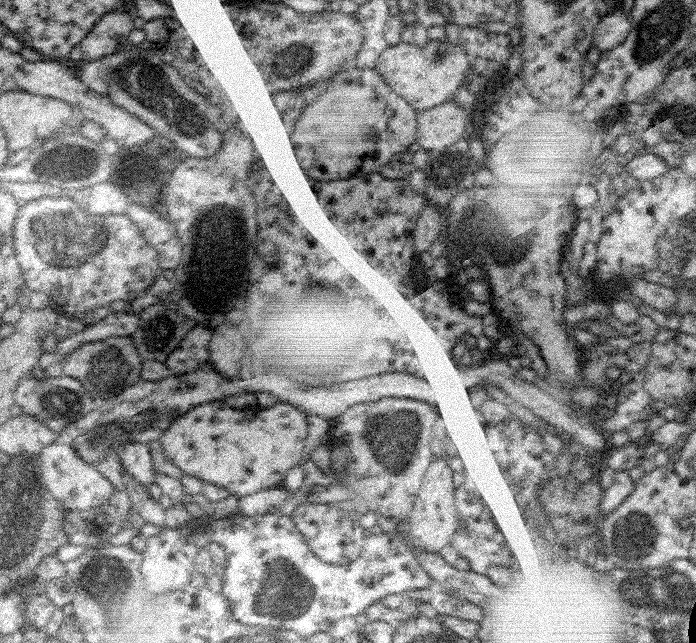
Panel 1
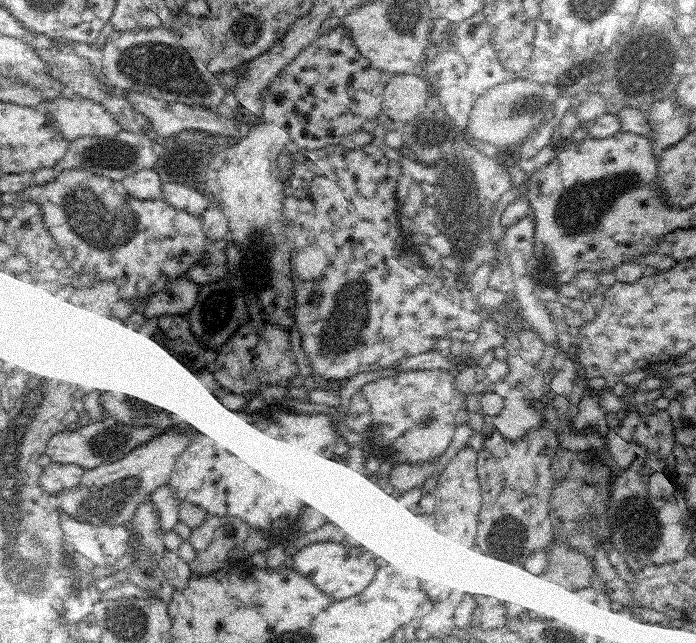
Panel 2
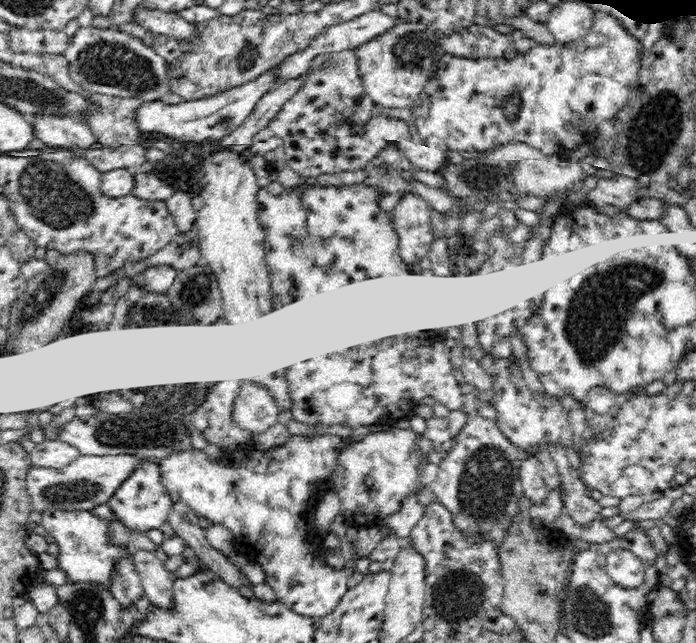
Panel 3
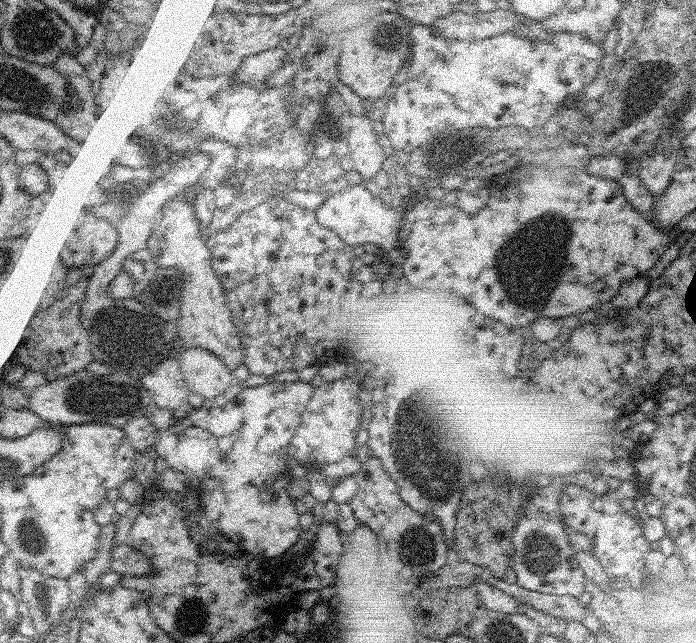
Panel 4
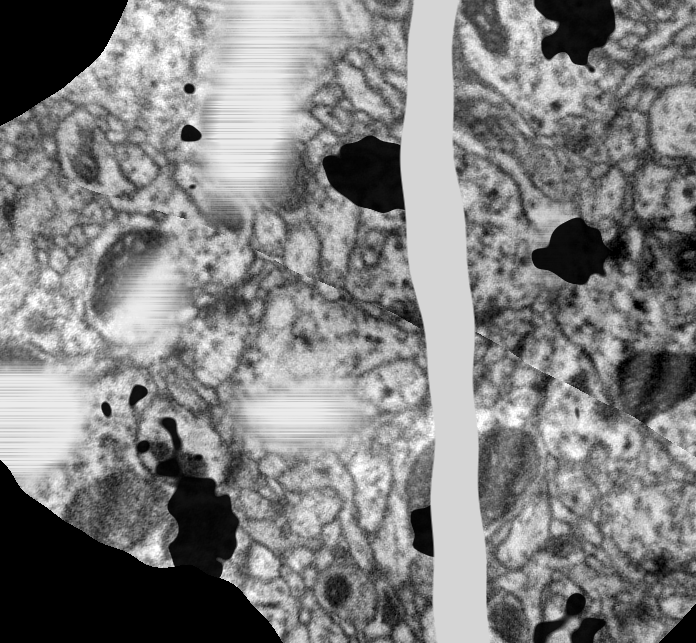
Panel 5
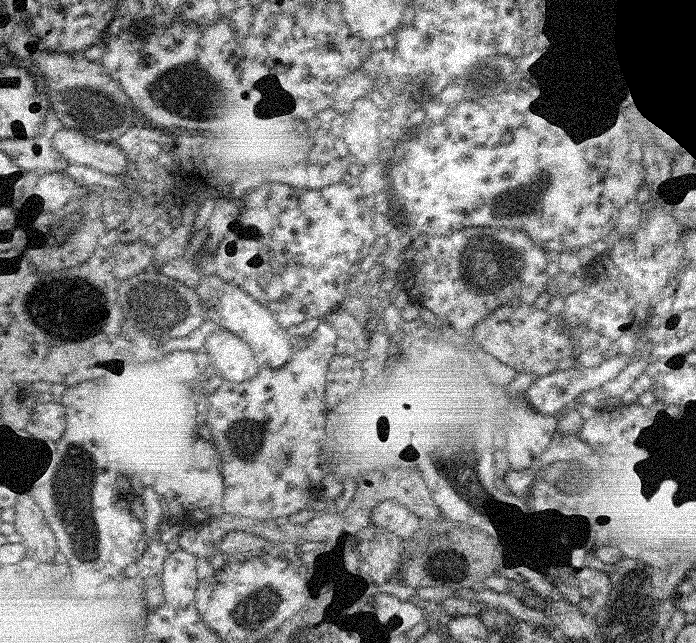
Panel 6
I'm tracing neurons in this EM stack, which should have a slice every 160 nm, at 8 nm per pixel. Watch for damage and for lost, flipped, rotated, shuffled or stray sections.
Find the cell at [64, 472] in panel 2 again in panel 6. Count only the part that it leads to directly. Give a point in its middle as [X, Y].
[47, 423]

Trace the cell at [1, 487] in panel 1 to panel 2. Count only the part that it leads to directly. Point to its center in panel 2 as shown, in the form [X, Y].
[10, 577]

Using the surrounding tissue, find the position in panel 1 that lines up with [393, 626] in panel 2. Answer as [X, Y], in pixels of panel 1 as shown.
[375, 595]

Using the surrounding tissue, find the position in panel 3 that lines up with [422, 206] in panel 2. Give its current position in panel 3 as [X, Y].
[437, 244]

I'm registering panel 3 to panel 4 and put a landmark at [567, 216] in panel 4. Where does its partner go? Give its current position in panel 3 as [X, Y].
[626, 273]

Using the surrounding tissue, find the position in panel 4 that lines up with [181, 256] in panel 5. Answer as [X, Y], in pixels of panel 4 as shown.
[72, 480]

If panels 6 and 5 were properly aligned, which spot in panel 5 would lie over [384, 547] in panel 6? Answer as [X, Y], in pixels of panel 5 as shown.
[300, 523]

